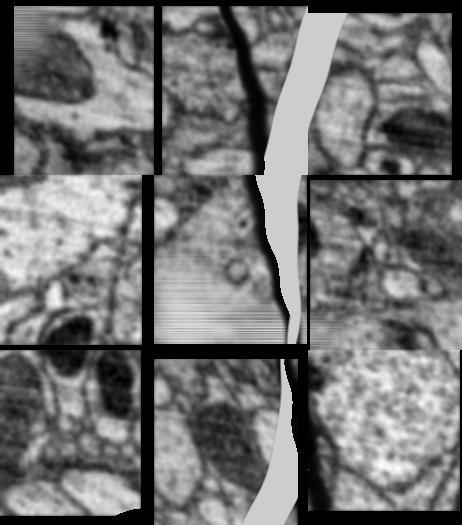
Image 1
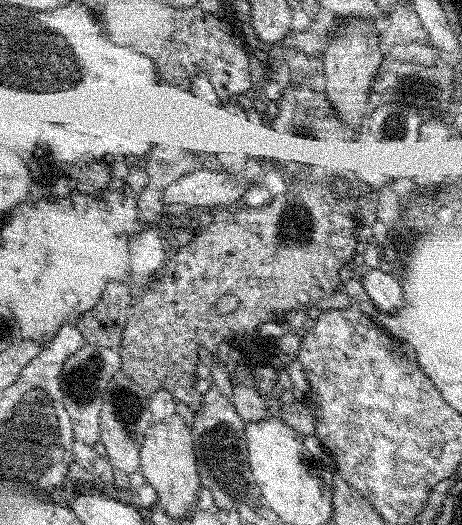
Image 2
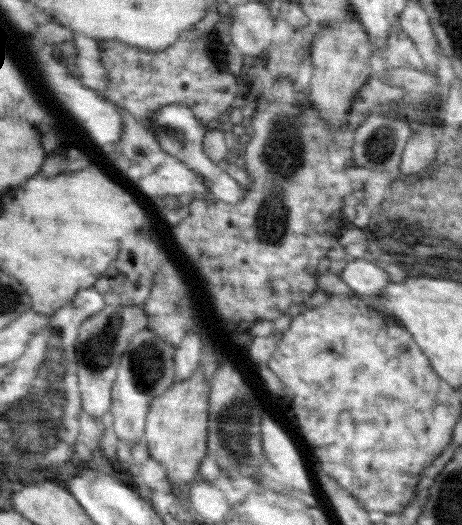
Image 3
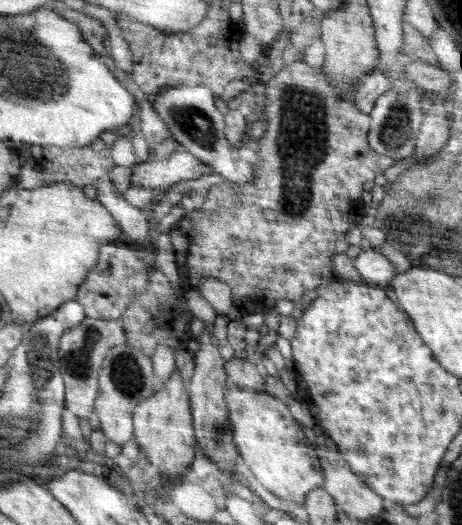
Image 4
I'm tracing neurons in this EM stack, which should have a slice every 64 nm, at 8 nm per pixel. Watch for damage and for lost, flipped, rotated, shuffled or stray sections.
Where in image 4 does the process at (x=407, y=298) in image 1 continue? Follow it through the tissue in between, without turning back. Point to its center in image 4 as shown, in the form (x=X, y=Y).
(x=376, y=270)

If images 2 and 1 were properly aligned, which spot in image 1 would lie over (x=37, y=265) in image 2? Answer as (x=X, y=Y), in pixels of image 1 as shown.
(x=17, y=228)

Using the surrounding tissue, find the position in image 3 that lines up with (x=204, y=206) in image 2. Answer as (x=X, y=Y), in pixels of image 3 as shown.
(x=185, y=199)

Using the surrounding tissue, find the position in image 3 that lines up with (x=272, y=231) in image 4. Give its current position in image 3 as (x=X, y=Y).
(x=246, y=249)

